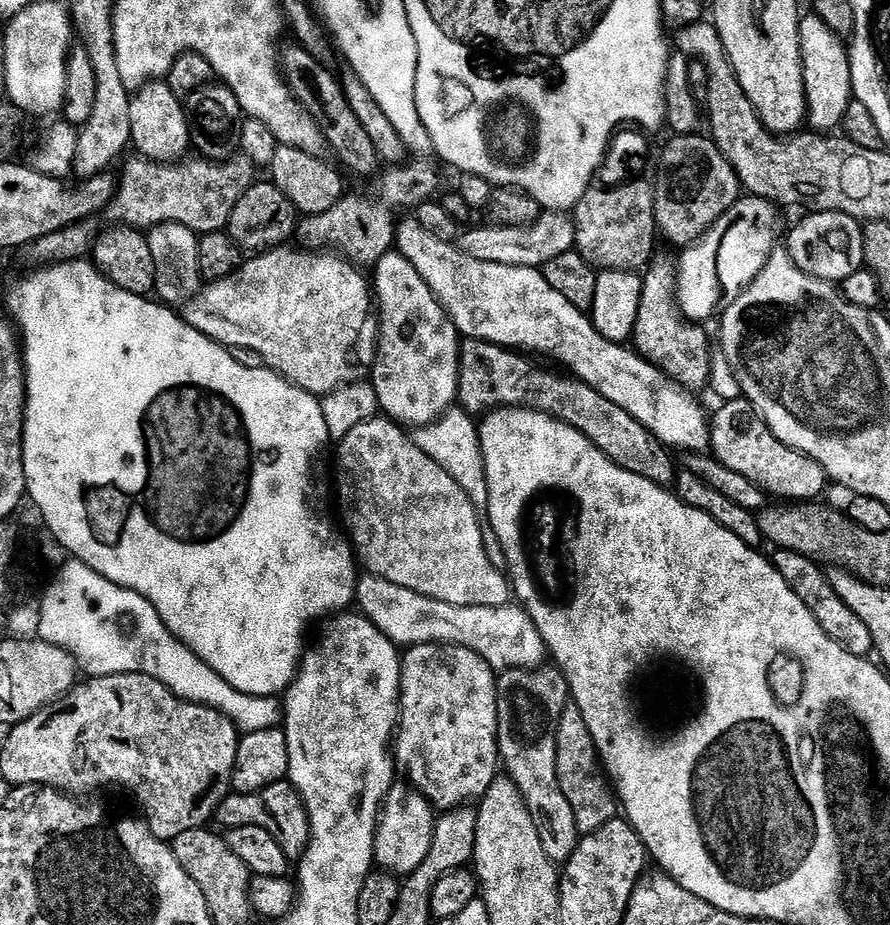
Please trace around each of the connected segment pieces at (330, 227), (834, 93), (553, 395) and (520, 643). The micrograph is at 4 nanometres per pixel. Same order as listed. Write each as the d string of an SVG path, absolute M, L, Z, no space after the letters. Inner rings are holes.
M345 194L326 214L304 216L296 225L294 240L301 249L331 250L351 264L372 268L395 245L396 225L388 207L364 196Z
M806 14L800 20L800 49L803 54L804 92L807 94L808 122L818 132L835 131L851 107L854 89L851 86L851 66L841 37L825 26L818 26L815 15Z
M468 338L460 345L460 390L458 393L458 404L461 409L469 414L487 413L501 406L506 408L535 408L537 412L546 412L549 416L555 416L557 420L565 420L567 424L577 428L598 450L602 450L611 456L617 464L622 465L626 470L638 474L642 478L652 480L655 484L668 486L676 480L677 468L672 466L673 453L655 436L646 426L642 426L622 406L610 402L602 394L598 394L596 388L590 387L583 380L577 380L566 376L555 376L544 368L535 368L534 365L525 359L519 351L506 348L498 344L491 344L488 340ZM516 368L520 368L520 392L516 392Z
M364 574L356 582L355 603L397 646L456 644L480 655L495 670L539 669L545 663L544 656L549 655L527 609L516 602L502 606L454 606L406 590L406 586L398 586L380 576Z

